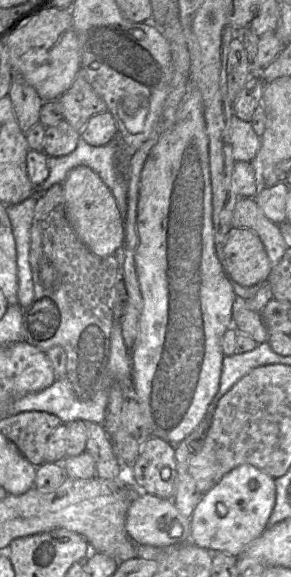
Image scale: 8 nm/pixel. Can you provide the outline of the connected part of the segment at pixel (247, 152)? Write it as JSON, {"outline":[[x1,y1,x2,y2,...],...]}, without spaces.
{"outline":[[233,115,231,119,230,142,236,162,254,160,261,146,261,138,254,132,251,122]]}

